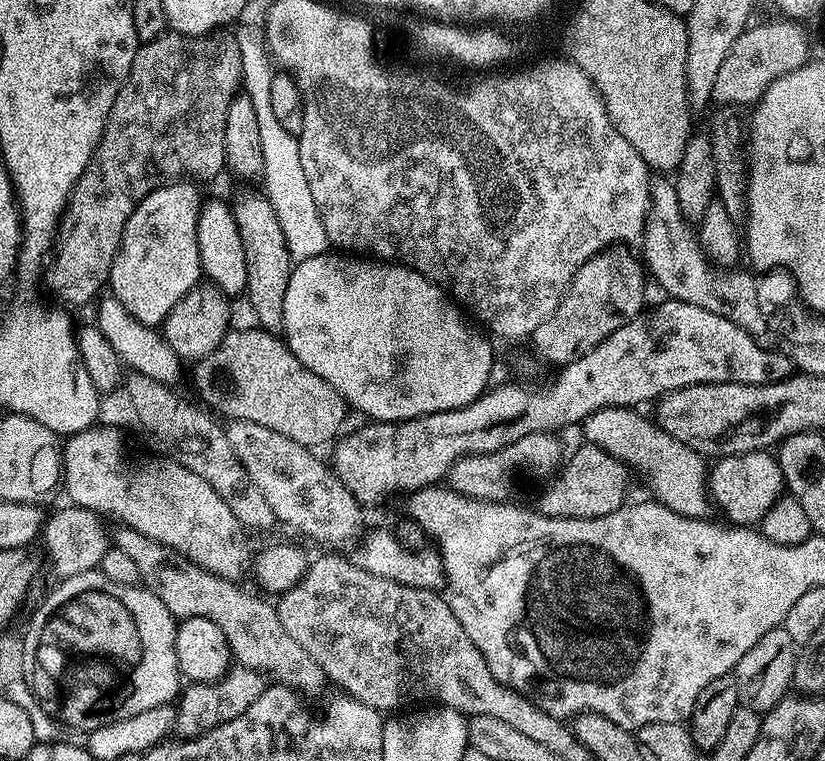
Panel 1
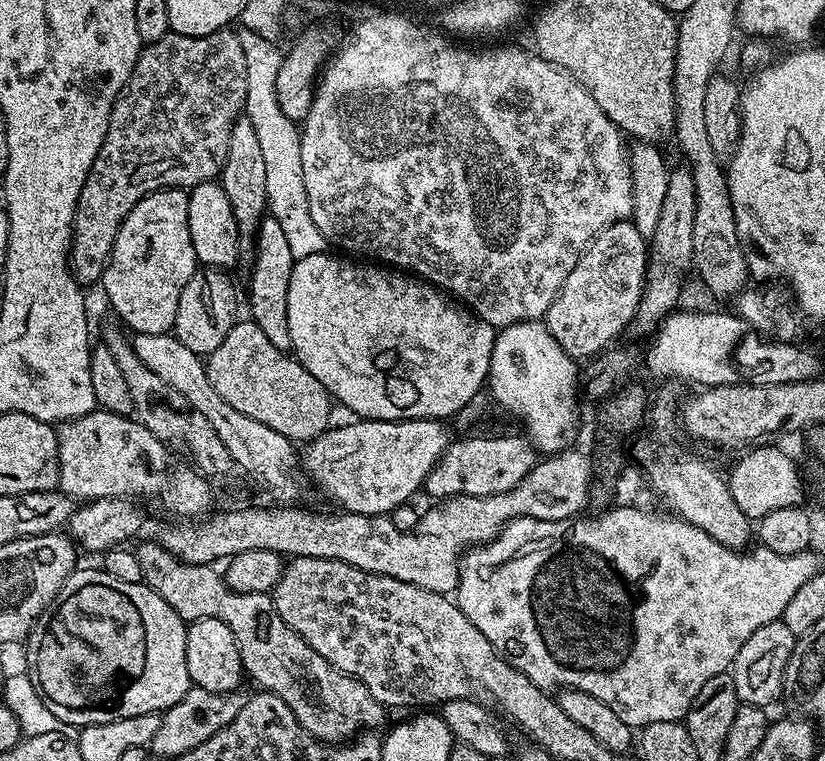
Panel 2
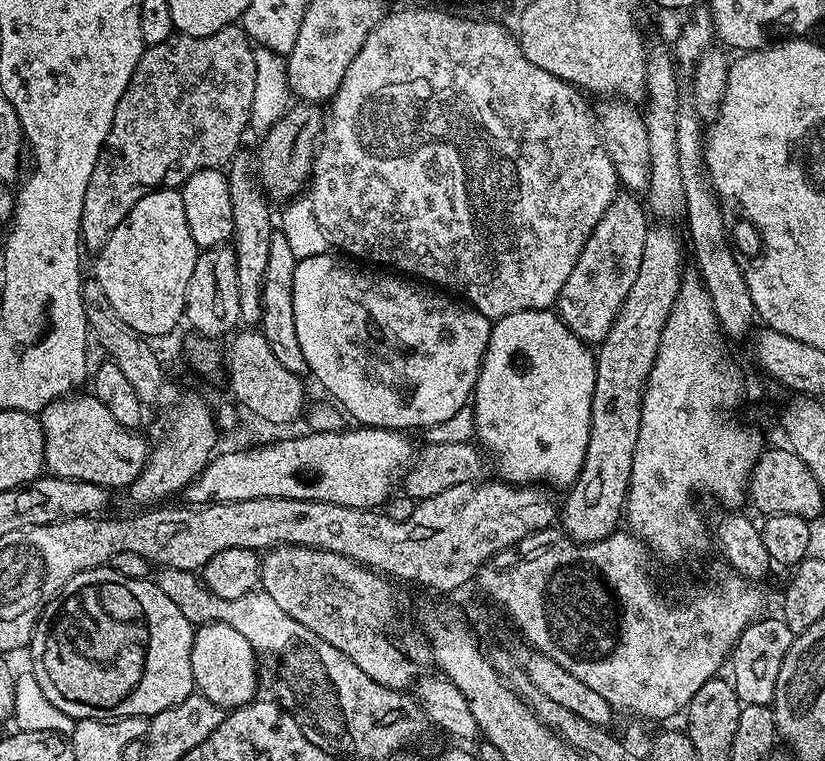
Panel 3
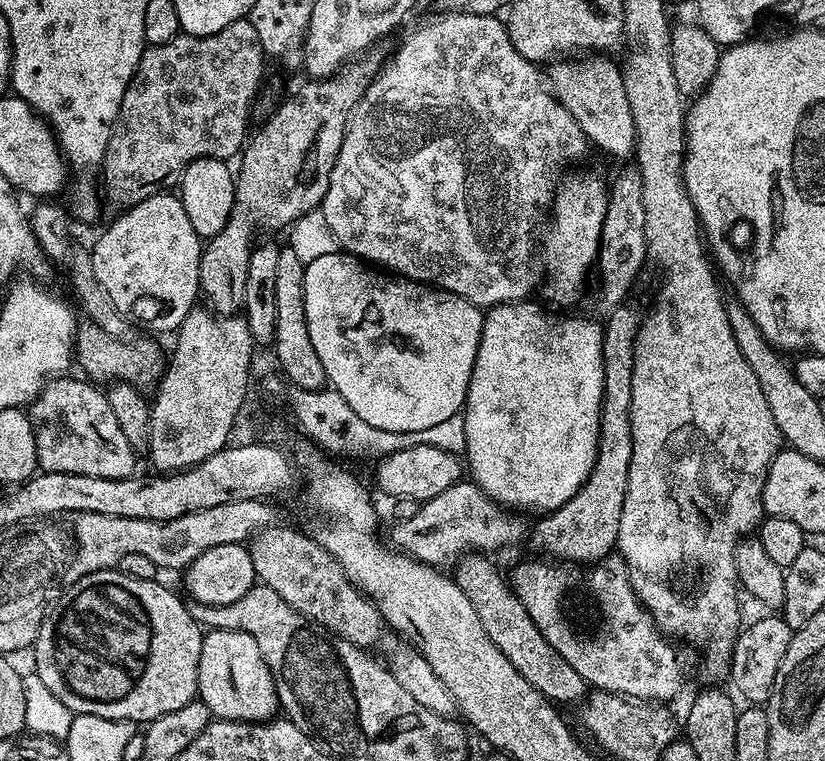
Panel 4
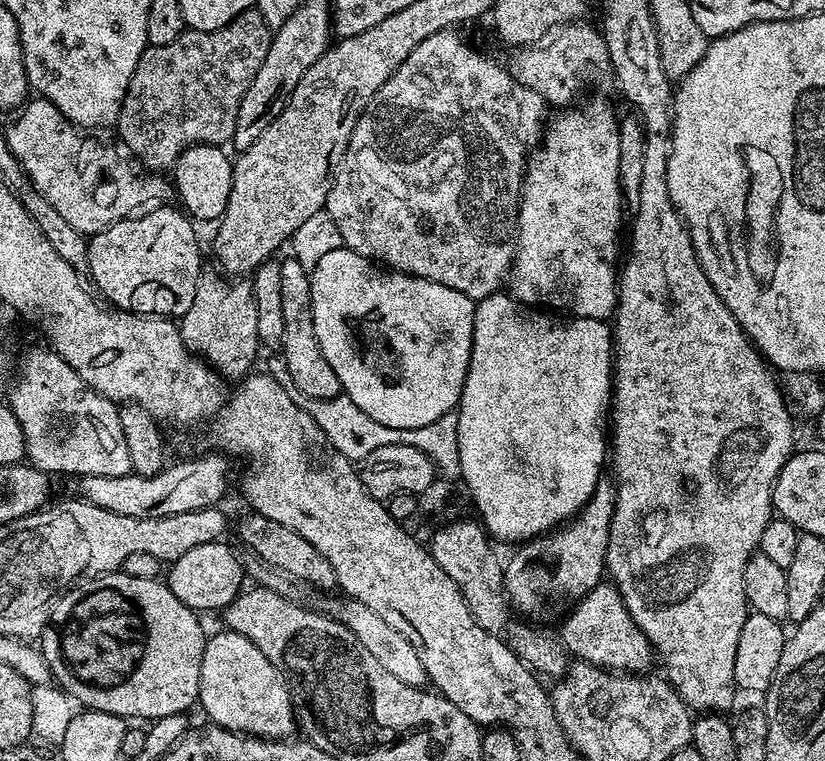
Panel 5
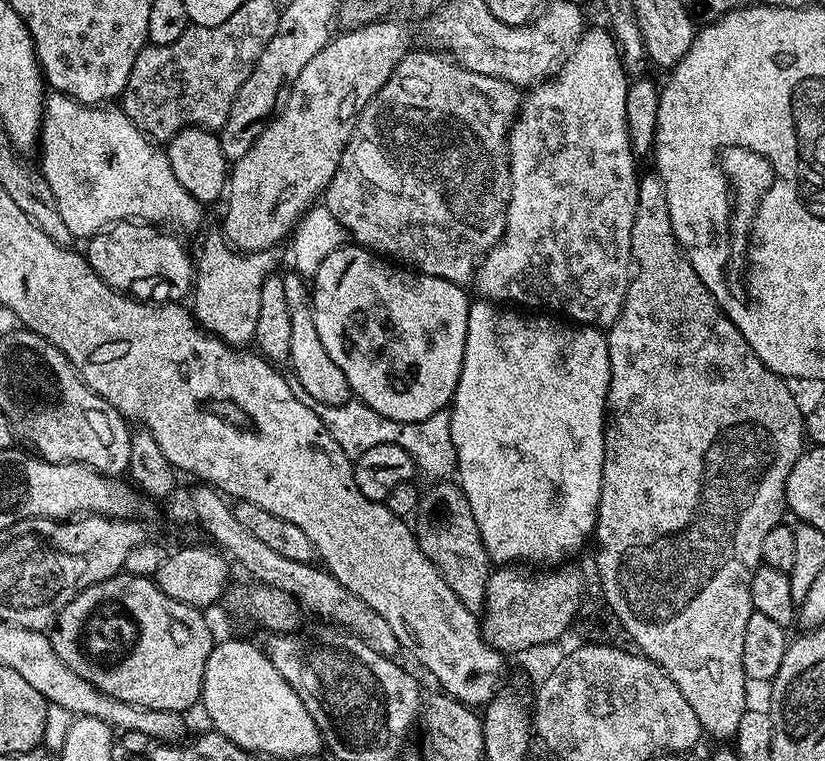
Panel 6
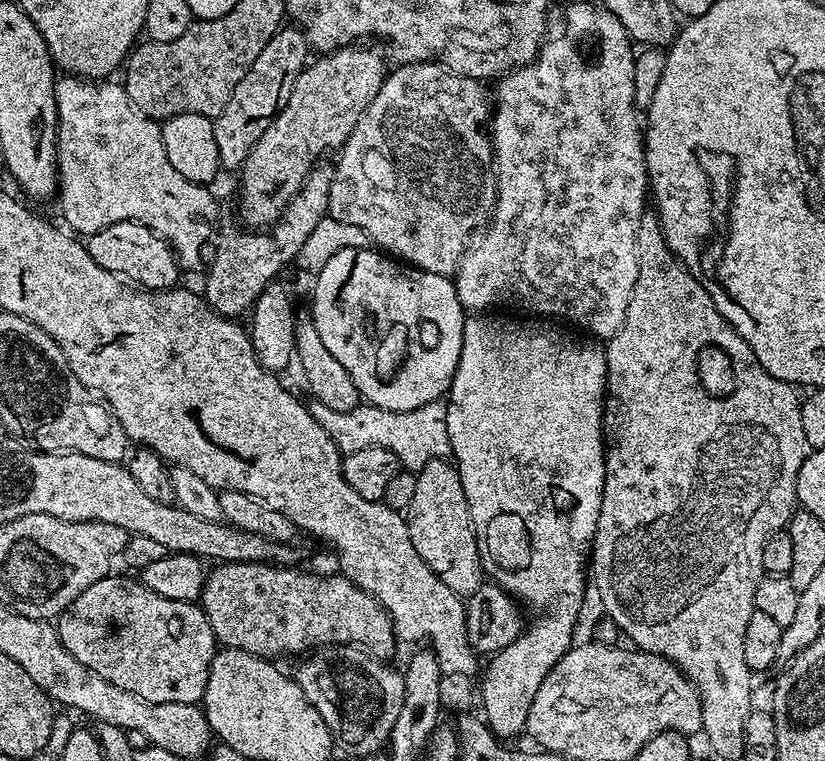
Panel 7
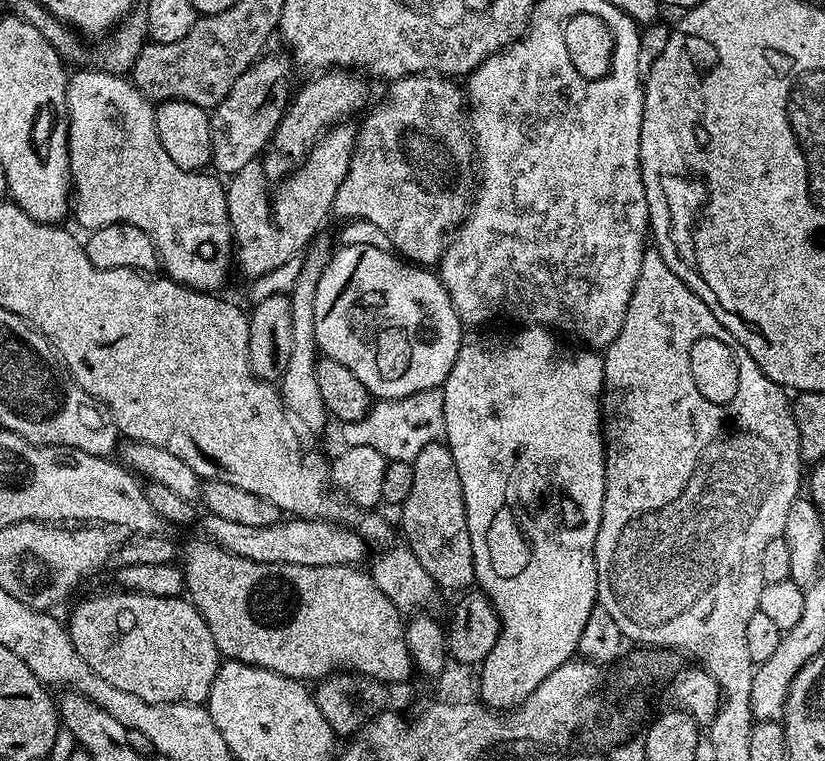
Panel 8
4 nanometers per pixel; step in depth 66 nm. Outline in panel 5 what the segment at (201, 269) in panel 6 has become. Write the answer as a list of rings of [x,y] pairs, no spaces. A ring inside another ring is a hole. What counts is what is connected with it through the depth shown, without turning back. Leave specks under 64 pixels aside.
[[[216,270],[201,271],[200,281],[194,290],[194,302],[190,302],[190,310],[179,317],[178,323],[184,345],[201,360],[211,364],[221,376],[236,382],[253,371],[252,363],[256,360],[256,351],[261,351],[262,345],[258,338],[258,306],[252,293],[251,279],[229,278]]]

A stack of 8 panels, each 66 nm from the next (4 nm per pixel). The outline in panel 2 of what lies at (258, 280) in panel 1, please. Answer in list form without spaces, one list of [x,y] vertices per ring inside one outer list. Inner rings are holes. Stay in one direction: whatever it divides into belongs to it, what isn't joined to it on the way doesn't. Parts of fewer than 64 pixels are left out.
[[[271,214],[260,221],[256,235],[256,250],[250,276],[250,318],[262,330],[262,334],[284,351],[291,349],[289,328],[289,284],[295,260],[287,244],[282,226]]]

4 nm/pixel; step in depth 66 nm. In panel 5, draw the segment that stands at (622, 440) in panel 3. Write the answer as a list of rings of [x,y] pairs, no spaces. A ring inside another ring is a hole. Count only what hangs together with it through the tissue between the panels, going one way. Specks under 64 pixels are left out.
[[[601,478],[596,484],[596,492],[584,503],[584,508],[577,512],[571,520],[544,533],[539,538],[533,538],[513,554],[504,564],[504,586],[508,603],[521,617],[532,618],[544,608],[548,599],[569,600],[575,602],[581,600],[587,592],[594,590],[602,583],[606,576],[604,559],[606,558],[606,546],[610,538],[610,522],[616,505],[616,485],[611,479]]]

